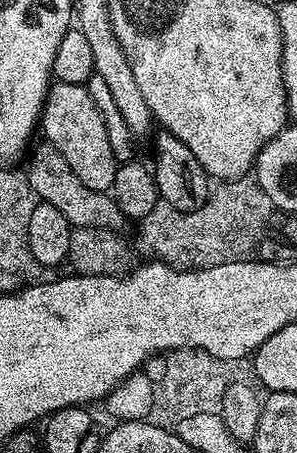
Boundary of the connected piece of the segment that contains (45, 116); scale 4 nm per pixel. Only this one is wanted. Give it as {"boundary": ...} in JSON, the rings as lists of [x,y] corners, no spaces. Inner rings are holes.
{"boundary":[[[54,81],[45,98],[39,126],[42,131],[45,129],[44,141],[50,142],[55,148],[59,148],[63,160],[67,160],[67,164],[71,164],[75,176],[79,176],[79,180],[83,180],[83,184],[87,184],[87,188],[106,192],[112,191],[115,172],[119,163],[117,157],[111,152],[111,143],[107,140],[107,128],[103,125],[103,118],[99,116],[99,110],[95,108],[95,102],[91,100],[88,85],[80,86],[79,84],[63,84]]]}

